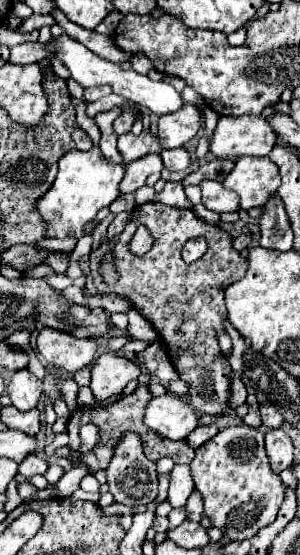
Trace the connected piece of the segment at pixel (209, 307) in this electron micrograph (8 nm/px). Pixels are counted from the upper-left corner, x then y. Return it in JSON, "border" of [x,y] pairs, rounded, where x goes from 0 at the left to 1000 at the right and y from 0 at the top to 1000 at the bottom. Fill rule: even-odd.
{"border":[[[490,364],[443,378],[437,396],[397,425],[383,425],[377,432],[350,432],[323,450],[297,458],[297,483],[317,519],[337,530],[383,530],[430,541],[430,548],[463,559],[490,580],[503,580],[503,587],[530,602],[530,613],[557,627],[557,641],[577,663],[630,695],[630,728],[650,739],[703,750],[743,750],[770,735],[763,692],[777,667],[757,645],[737,638],[723,613],[723,605],[750,598],[757,573],[743,526],[770,508],[803,505],[823,490],[823,468],[803,465],[797,454],[783,454],[770,436],[777,429],[763,418],[677,400],[637,378]],[[463,404],[483,404],[517,429],[510,447],[477,461],[450,461],[430,450],[443,407]],[[637,429],[683,429],[697,447],[657,472],[623,476],[603,461],[603,450]],[[357,450],[383,454],[383,476],[403,494],[383,515],[350,515],[330,494],[330,472]]]}

